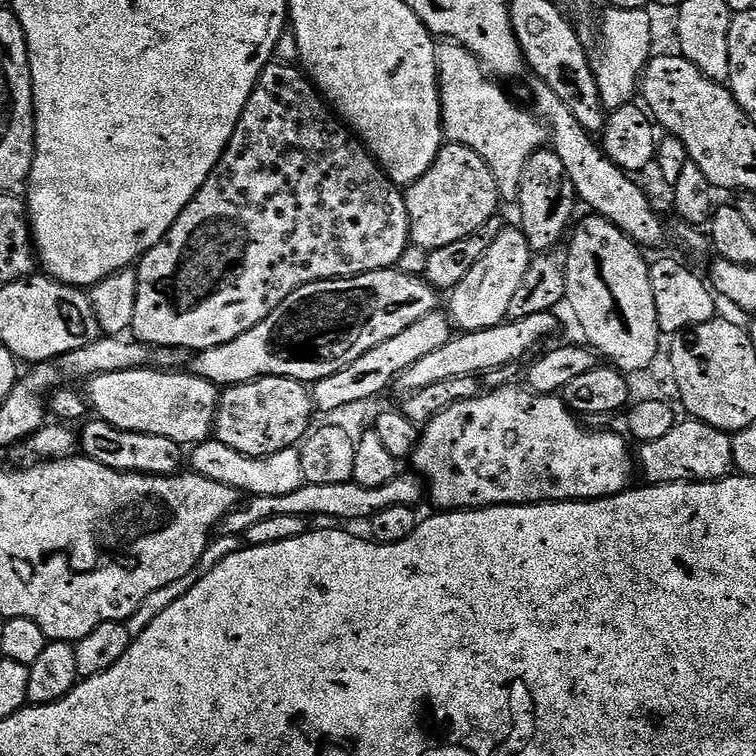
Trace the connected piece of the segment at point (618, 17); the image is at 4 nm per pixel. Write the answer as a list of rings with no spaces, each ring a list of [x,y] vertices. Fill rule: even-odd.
[[[609,7],[600,24],[600,57],[595,57],[596,81],[600,91],[600,101],[605,109],[621,108],[633,103],[644,68],[653,55],[652,20],[645,9],[618,10]]]

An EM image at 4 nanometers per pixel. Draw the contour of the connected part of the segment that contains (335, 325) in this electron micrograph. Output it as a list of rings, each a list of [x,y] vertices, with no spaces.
[[[383,268],[361,276],[344,276],[341,280],[310,282],[294,290],[286,302],[274,306],[258,326],[246,330],[246,334],[238,334],[234,342],[195,353],[191,357],[190,371],[193,376],[217,386],[245,384],[263,376],[294,378],[311,386],[322,378],[330,378],[330,374],[338,374],[338,370],[350,366],[354,358],[362,358],[366,350],[374,350],[374,346],[386,342],[386,338],[402,334],[402,330],[406,330],[406,326],[414,326],[418,318],[426,318],[426,314],[437,311],[436,296],[437,289],[427,280],[396,268]]]

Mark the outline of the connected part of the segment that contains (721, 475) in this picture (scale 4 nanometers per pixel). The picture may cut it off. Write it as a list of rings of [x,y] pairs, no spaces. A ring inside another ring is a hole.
[[[681,419],[663,438],[654,438],[654,442],[640,444],[638,468],[644,471],[649,485],[683,484],[685,482],[707,482],[725,480],[733,475],[736,463],[732,449],[732,436],[718,430],[701,420]]]

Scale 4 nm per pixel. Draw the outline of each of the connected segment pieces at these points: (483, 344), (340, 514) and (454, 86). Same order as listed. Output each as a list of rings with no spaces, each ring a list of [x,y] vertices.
[[[552,312],[530,314],[530,318],[507,319],[503,324],[490,326],[486,330],[460,332],[453,335],[446,346],[426,354],[426,358],[418,358],[414,366],[410,366],[394,382],[401,388],[401,393],[417,392],[422,386],[430,386],[434,382],[442,382],[446,378],[462,378],[463,376],[483,377],[489,372],[507,369],[507,364],[520,360],[531,348],[536,348],[547,336],[556,332],[556,320]]]
[[[398,474],[386,486],[371,488],[355,482],[337,482],[334,486],[318,486],[303,484],[298,490],[290,490],[290,494],[266,494],[265,496],[245,495],[222,518],[218,532],[222,536],[243,537],[250,526],[263,522],[266,518],[282,518],[286,514],[294,514],[309,518],[316,514],[330,514],[342,522],[348,520],[363,520],[368,522],[380,511],[389,510],[394,506],[406,506],[415,509],[417,503],[426,496],[426,488],[419,476],[415,474]]]
[[[444,42],[437,47],[436,65],[438,66],[438,74],[440,75],[440,119],[444,121],[444,135],[451,143],[461,144],[470,150],[474,150],[474,154],[478,154],[482,158],[482,162],[486,162],[486,166],[490,166],[490,174],[494,174],[494,182],[496,189],[500,191],[501,201],[516,202],[520,197],[520,183],[522,182],[522,170],[526,170],[526,162],[530,162],[530,158],[534,153],[540,151],[546,144],[546,128],[541,121],[537,120],[535,115],[527,107],[521,106],[507,91],[504,92],[495,84],[494,81],[488,80],[489,73],[485,71],[479,60],[468,51],[467,48],[455,42]]]

